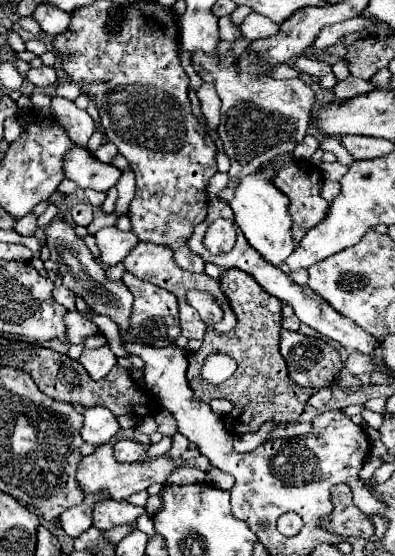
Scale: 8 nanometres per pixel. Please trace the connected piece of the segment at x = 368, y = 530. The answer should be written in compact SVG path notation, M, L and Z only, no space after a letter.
M338 484L330 490L330 498L334 504L334 510L330 516L322 522L324 528L332 534L340 536L354 536L368 540L374 532L372 522L352 504L352 494L346 484Z

